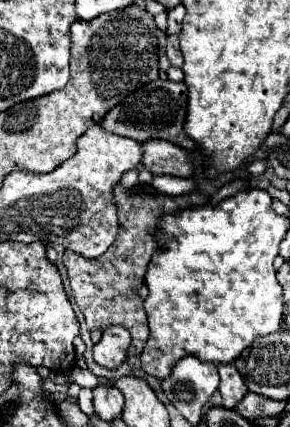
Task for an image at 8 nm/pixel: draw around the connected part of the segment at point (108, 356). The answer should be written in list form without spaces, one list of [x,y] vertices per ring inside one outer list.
[[[106,327],[102,339],[94,345],[94,361],[106,369],[116,369],[126,359],[130,333],[124,327]]]

